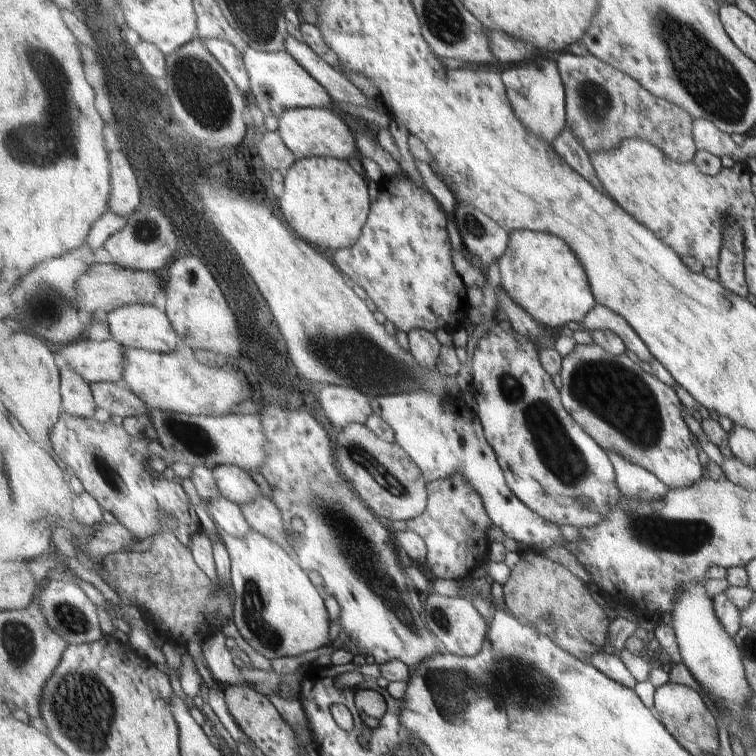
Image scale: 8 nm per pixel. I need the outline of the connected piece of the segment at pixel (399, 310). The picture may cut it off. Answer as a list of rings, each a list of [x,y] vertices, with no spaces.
[[[402,176],[400,179],[385,178],[378,183],[379,195],[372,204],[372,210],[365,224],[361,238],[349,246],[333,250],[333,263],[343,270],[349,280],[357,282],[367,293],[368,300],[382,316],[389,320],[397,330],[407,334],[415,329],[429,330],[435,333],[444,329],[451,334],[460,330],[469,318],[471,305],[468,288],[455,270],[453,246],[447,232],[447,214],[439,202],[415,182]]]

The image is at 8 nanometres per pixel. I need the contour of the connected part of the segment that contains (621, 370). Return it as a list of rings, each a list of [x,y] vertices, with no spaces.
[[[579,344],[575,351],[564,358],[562,366],[561,397],[565,408],[593,436],[605,451],[619,452],[633,464],[639,464],[660,480],[669,489],[687,488],[698,484],[703,479],[703,466],[699,462],[699,448],[693,442],[693,434],[685,424],[683,402],[679,400],[675,388],[663,384],[656,375],[645,370],[647,366],[637,364],[629,354],[615,356],[601,346],[593,344]]]

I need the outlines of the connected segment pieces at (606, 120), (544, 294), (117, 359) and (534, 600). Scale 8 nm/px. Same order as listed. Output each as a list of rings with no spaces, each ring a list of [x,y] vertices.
[[[569,51],[563,52],[557,58],[557,65],[567,90],[568,124],[587,153],[615,150],[627,138],[643,138],[657,144],[677,162],[695,161],[698,149],[693,138],[693,117],[685,108],[658,98],[633,76],[610,66],[592,53],[575,56]]]
[[[517,230],[510,234],[508,250],[498,263],[501,287],[538,324],[551,330],[559,331],[566,326],[570,327],[579,322],[585,322],[587,314],[598,304],[593,290],[591,290],[585,266],[577,258],[575,250],[560,236],[531,230]]]
[[[85,338],[65,344],[61,355],[67,365],[91,383],[123,383],[125,350],[116,339],[98,342]]]
[[[533,549],[519,552],[519,556],[520,561],[512,569],[510,580],[503,586],[504,603],[509,612],[520,622],[549,636],[557,646],[579,660],[591,660],[593,654],[608,643],[612,620],[595,602],[585,583],[563,564],[553,562]]]

